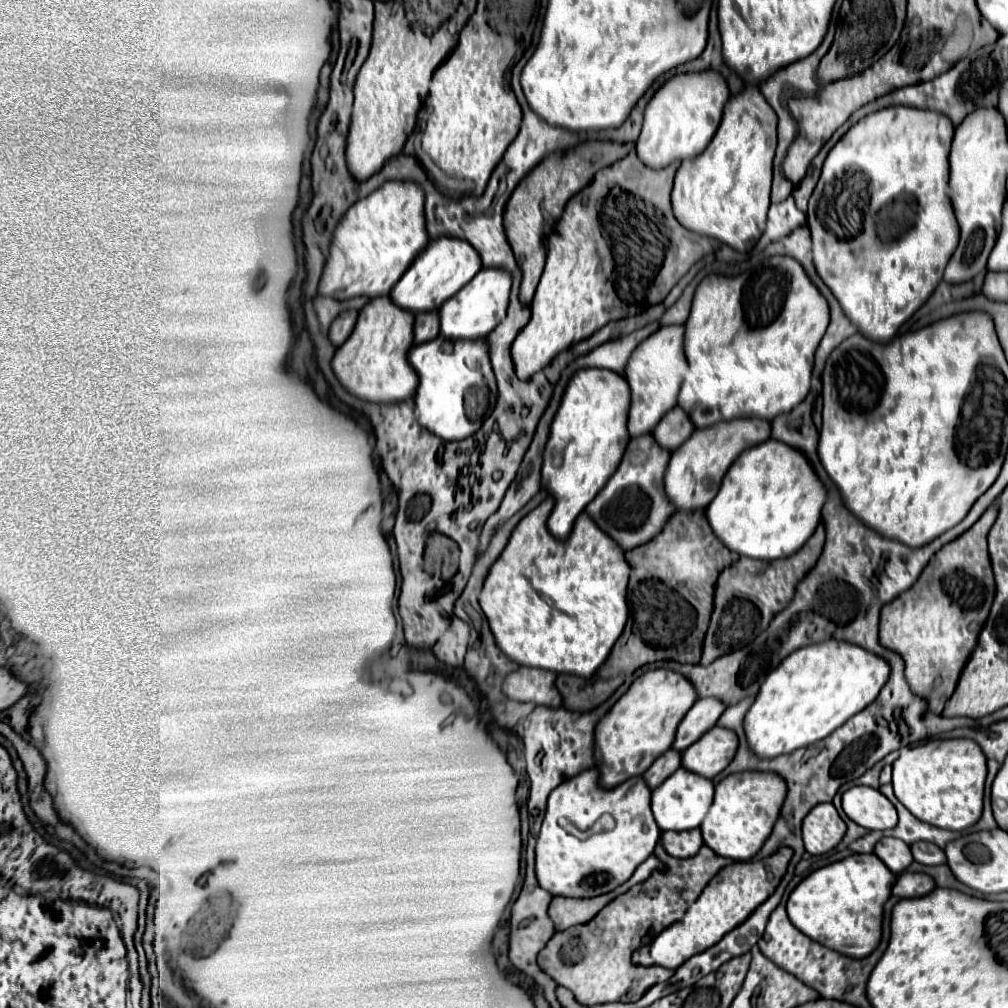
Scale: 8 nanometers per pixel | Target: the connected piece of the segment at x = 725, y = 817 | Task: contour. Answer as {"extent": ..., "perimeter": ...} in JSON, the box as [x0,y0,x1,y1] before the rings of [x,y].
{"extent":[701,772,787,860],"perimeter":[[[739,772],[729,774],[715,786],[715,800],[701,824],[703,842],[715,852],[731,860],[749,860],[769,838],[773,824],[785,800],[787,786],[773,772]]]}

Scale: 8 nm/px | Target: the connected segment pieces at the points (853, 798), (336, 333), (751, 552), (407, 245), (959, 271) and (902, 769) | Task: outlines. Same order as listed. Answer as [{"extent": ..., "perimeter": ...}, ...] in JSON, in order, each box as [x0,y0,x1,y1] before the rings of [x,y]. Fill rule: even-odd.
[{"extent":[843,786,897,830],"perimeter":[[[853,786],[843,794],[843,812],[867,830],[889,830],[897,824],[895,806],[875,788]]]},{"extent":[329,310,357,346],"perimeter":[[[345,310],[333,320],[329,328],[329,340],[333,342],[333,346],[341,346],[349,338],[355,322],[357,322],[357,310]]]},{"extent":[705,440,827,560],"perimeter":[[[767,440],[747,448],[731,464],[705,516],[729,550],[755,560],[777,560],[795,554],[815,532],[825,498],[827,492],[805,456],[779,440]]]},{"extent":[319,182,429,300],"perimeter":[[[385,182],[369,196],[357,200],[333,232],[319,296],[349,300],[355,296],[387,296],[417,254],[429,244],[423,214],[423,190],[413,182]]]},{"extent":[943,108,1007,284],"perimeter":[[[981,108],[969,114],[955,130],[951,144],[951,176],[947,194],[951,198],[955,218],[961,228],[961,240],[953,252],[943,280],[947,284],[961,284],[973,280],[987,268],[987,258],[997,242],[1001,226],[1001,206],[1005,198],[1005,172],[1007,172],[1007,130],[1003,116],[997,108]]]},{"extent":[893,738,985,830],"perimeter":[[[967,738],[931,740],[901,750],[901,756],[893,762],[893,788],[897,800],[915,818],[945,830],[965,830],[981,818],[985,776],[985,754]]]}]

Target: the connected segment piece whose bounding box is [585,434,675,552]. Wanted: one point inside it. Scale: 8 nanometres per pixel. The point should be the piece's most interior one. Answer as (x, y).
(632, 508)

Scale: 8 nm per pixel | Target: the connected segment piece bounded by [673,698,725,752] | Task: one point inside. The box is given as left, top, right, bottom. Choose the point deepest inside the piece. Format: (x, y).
(705, 712)

